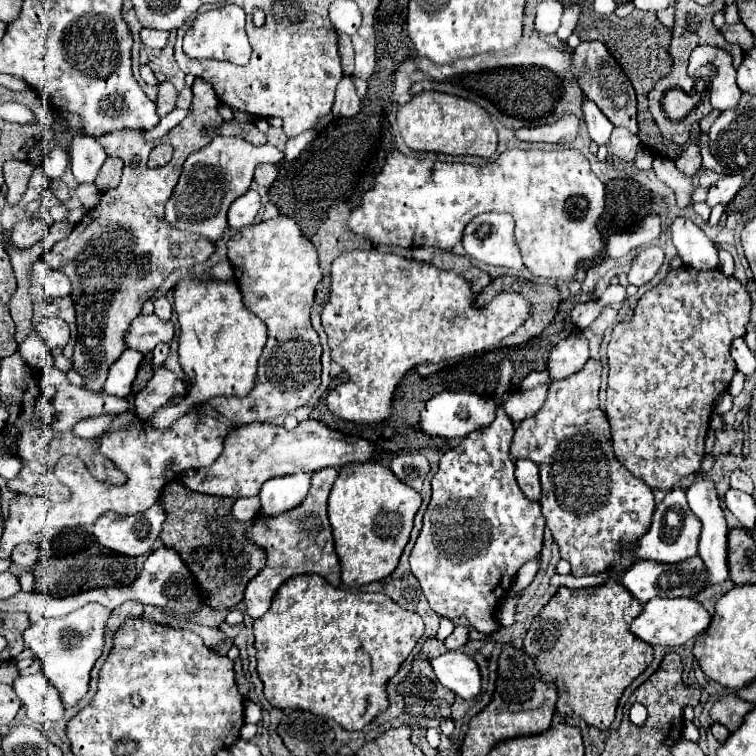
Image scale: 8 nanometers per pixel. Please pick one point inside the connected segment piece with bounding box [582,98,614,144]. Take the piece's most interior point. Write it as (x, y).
(599, 127)

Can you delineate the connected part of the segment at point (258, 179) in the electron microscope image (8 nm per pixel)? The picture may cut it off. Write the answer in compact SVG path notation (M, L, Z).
M263 163L255 170L254 181L262 186L272 186L278 175L277 167L274 164Z

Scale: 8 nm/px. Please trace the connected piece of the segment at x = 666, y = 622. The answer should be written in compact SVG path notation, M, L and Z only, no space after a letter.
M652 598L644 606L644 612L632 620L630 630L634 636L652 646L680 646L690 638L702 634L710 626L710 622L712 616L694 598Z

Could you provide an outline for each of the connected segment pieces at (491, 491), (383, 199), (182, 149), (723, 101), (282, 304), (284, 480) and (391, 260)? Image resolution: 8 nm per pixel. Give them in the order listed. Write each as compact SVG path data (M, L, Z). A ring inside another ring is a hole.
M498 410L492 424L470 432L456 448L444 452L440 470L432 478L432 500L424 514L422 532L410 554L410 570L418 578L430 608L450 620L466 618L468 624L482 634L490 634L498 628L494 618L496 610L508 594L520 566L540 554L546 526L540 502L528 500L516 484L514 462L510 460L512 434L514 424L504 410Z
M398 150L388 154L382 170L376 174L374 188L362 196L362 202L352 208L348 216L348 230L376 246L400 246L400 248L418 248L434 246L440 250L450 250L462 240L464 226L482 212L508 212L514 218L516 246L520 248L524 266L540 278L572 278L576 268L584 260L596 258L602 248L602 236L596 228L596 222L604 210L604 184L590 170L586 156L580 150L506 150L494 162L482 166L472 164L444 164L422 158L408 158ZM572 196L582 196L588 200L586 210L576 218L570 214L566 202Z
M196 78L192 92L190 114L160 140L174 148L174 156L166 166L148 168L154 144L142 142L138 130L120 130L102 138L106 152L124 162L122 182L114 190L102 192L100 202L84 214L72 234L56 242L44 254L48 266L64 272L72 282L78 326L72 364L74 370L82 374L88 390L102 390L108 368L120 358L120 352L124 352L124 334L128 326L140 314L142 304L160 288L164 278L176 268L206 262L216 250L214 242L208 238L194 232L178 232L178 228L164 220L164 204L172 196L184 160L188 154L210 144L212 138L218 136L218 126L224 124L212 86ZM134 158L138 158L138 164L132 164Z
M702 44L696 46L690 54L690 64L688 64L688 74L696 74L702 66L712 68L712 80L710 80L710 102L712 108L724 112L730 108L736 108L740 100L740 88L736 84L736 70L732 66L732 56L716 48L712 44Z
M278 216L240 228L228 240L228 260L234 268L244 304L268 326L268 342L258 360L258 376L248 396L214 396L208 404L236 426L272 422L304 406L320 386L320 338L310 324L310 308L322 278L314 244L288 216Z
M294 474L268 480L260 490L260 512L266 516L280 516L296 508L296 504L302 504L304 496L308 496L310 480L310 474Z
M346 252L332 262L330 298L322 308L322 326L328 334L332 360L350 376L350 382L336 386L326 396L326 408L342 420L372 426L388 420L392 414L392 398L402 376L422 362L442 362L465 355L481 353L498 346L528 316L528 300L516 292L502 292L486 308L476 308L470 286L454 272L440 270L398 254L382 252Z

